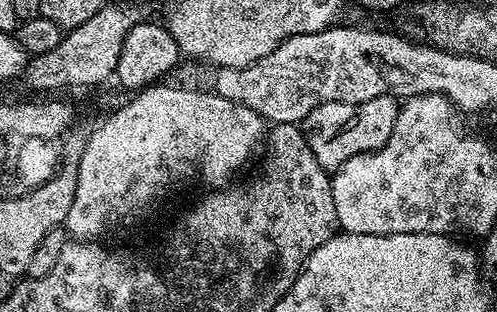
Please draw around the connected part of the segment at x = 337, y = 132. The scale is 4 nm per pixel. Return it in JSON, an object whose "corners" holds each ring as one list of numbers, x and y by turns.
{"corners":[[391,94,375,96,362,103,335,101,320,104,310,115,304,117,304,137,319,165,332,173,360,153,381,149,393,134,399,106,399,102]]}

